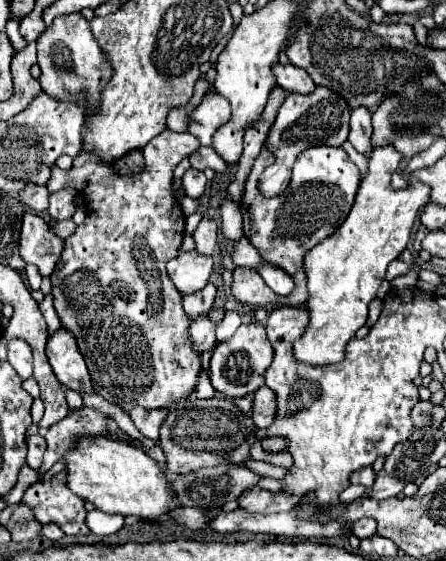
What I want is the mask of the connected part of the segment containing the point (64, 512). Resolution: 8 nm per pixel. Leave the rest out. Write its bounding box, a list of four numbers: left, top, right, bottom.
[22,472,88,536]

